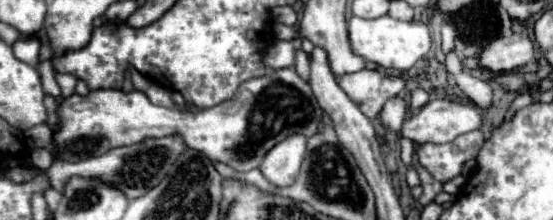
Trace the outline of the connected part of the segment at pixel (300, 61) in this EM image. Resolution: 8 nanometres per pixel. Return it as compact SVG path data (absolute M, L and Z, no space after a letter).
M297 49L295 53L295 69L299 73L299 77L303 77L309 83L309 61L307 61L307 53Z

